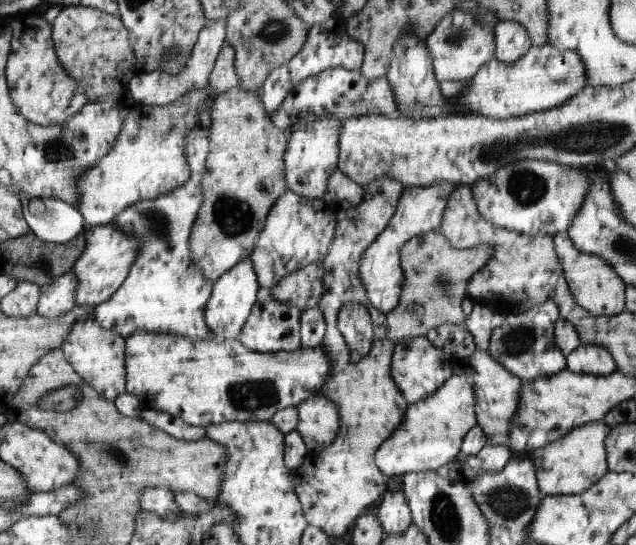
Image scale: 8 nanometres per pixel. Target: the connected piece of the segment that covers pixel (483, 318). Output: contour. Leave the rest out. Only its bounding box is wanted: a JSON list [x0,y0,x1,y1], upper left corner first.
[464,299,506,350]

